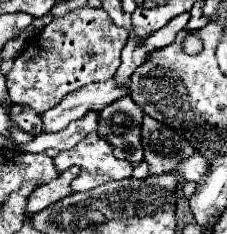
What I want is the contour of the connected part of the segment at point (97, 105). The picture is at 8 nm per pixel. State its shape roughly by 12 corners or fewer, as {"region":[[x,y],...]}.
{"region":[[91,83],[45,111],[43,131],[61,131],[87,111],[127,95],[127,87]]}

